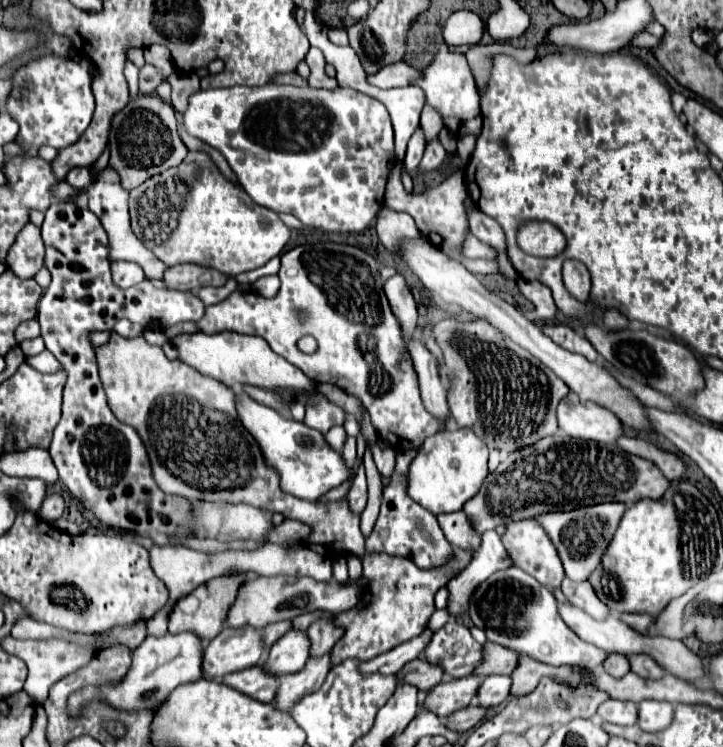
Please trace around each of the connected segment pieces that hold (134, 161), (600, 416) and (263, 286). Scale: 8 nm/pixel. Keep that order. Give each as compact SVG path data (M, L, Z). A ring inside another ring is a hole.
M159 97L131 99L129 105L115 115L109 133L109 149L109 165L121 175L121 183L127 191L139 187L149 177L179 165L189 153L189 149L177 135L177 119L173 107Z
M573 391L559 403L559 429L575 439L615 443L623 435L623 425L609 409L593 401L581 401Z
M273 275L273 277L261 277L253 285L253 291L257 291L263 297L273 297L279 291L279 277L277 275Z

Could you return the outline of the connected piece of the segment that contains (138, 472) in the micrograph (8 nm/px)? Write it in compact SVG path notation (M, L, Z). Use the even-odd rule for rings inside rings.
M85 201L79 203L51 203L51 207L45 213L45 221L41 227L41 235L45 241L45 267L49 269L53 281L49 289L41 295L39 307L37 307L37 319L41 323L41 337L45 341L45 347L61 361L63 369L67 371L67 383L63 389L63 415L59 425L53 431L53 441L49 447L51 459L59 471L59 479L69 489L69 493L99 521L103 529L121 529L121 531L133 531L141 537L149 537L157 545L177 545L173 537L177 539L219 539L225 543L231 541L257 541L259 545L265 545L269 539L269 531L273 529L271 517L265 515L261 509L253 505L233 505L233 503L205 503L205 501L191 501L177 495L165 495L151 471L149 455L145 451L145 445L141 443L141 437L137 431L113 415L113 411L107 405L107 397L97 373L97 361L95 361L95 349L89 343L91 331L109 331L119 319L129 319L133 323L139 323L147 329L165 329L169 325L175 325L179 321L199 321L203 317L205 305L199 297L185 291L169 291L155 287L151 281L143 279L143 283L119 289L111 281L111 269L109 269L109 243L107 233L101 227L97 215L93 215Z

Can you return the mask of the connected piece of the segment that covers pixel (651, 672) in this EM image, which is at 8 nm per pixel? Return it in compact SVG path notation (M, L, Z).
M627 655L631 671L643 679L661 679L665 677L665 669L659 667L649 655Z

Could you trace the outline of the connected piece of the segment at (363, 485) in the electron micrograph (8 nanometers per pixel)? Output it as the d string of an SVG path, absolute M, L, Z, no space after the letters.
M360 465L353 484L347 494L347 501L352 512L360 515L367 505L368 492L365 468Z

